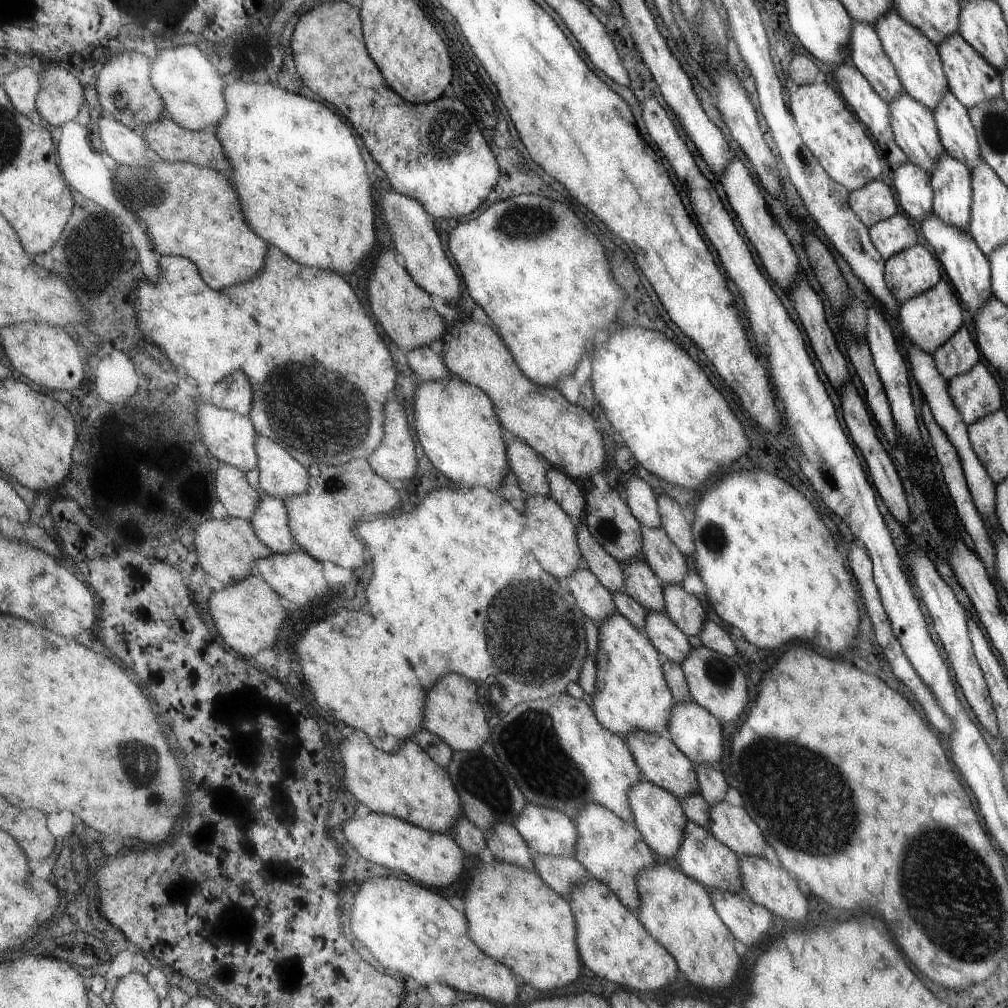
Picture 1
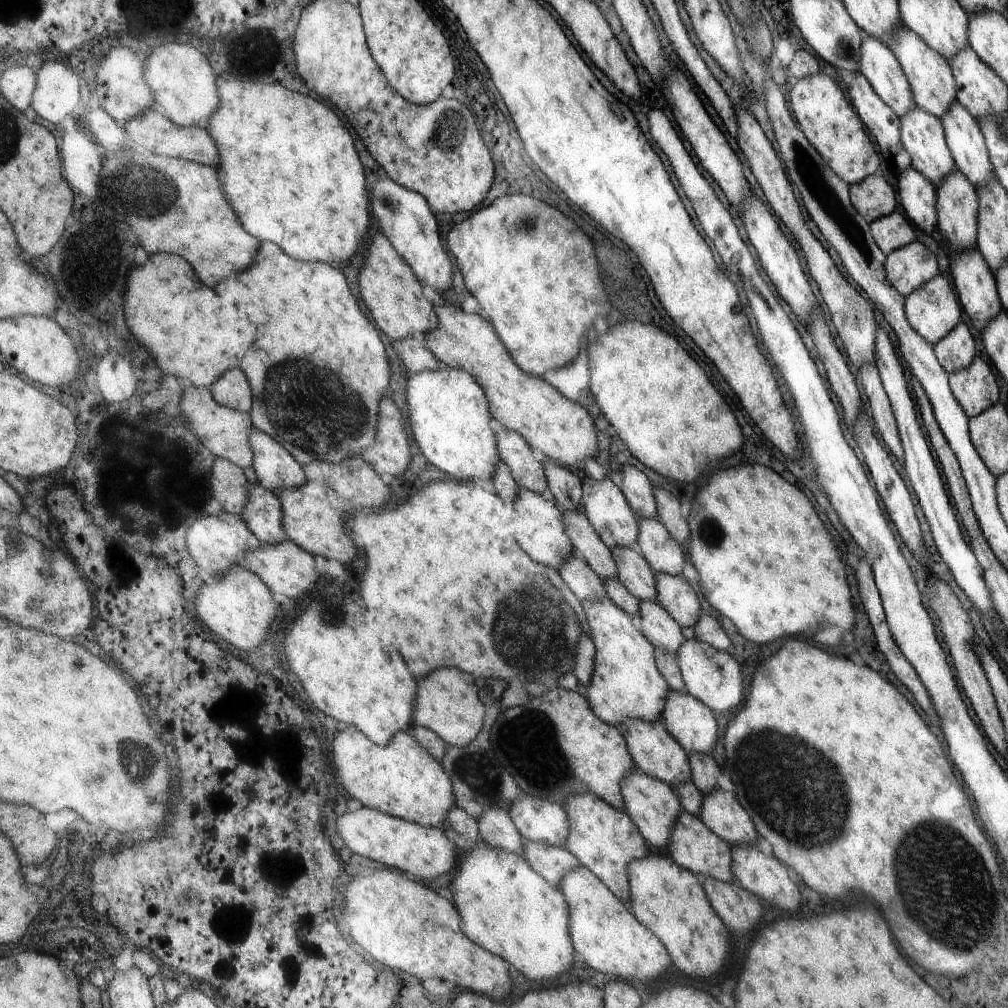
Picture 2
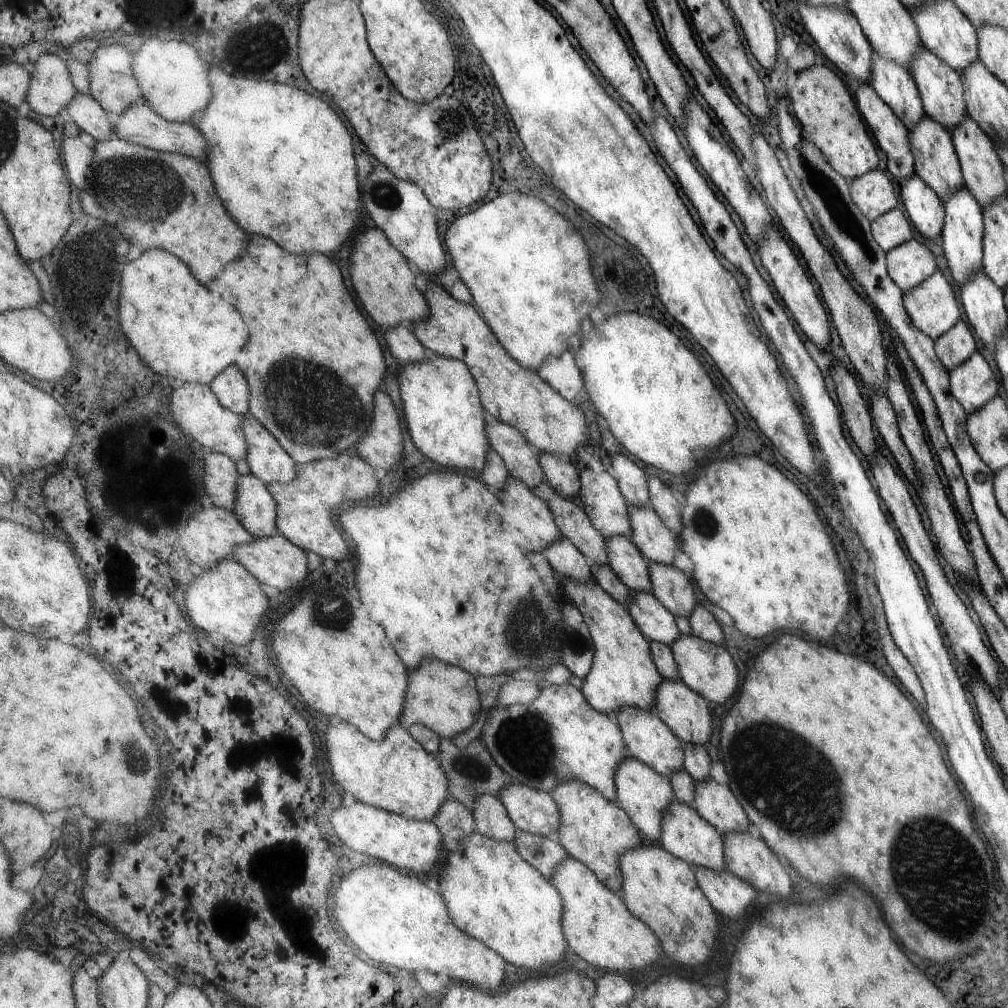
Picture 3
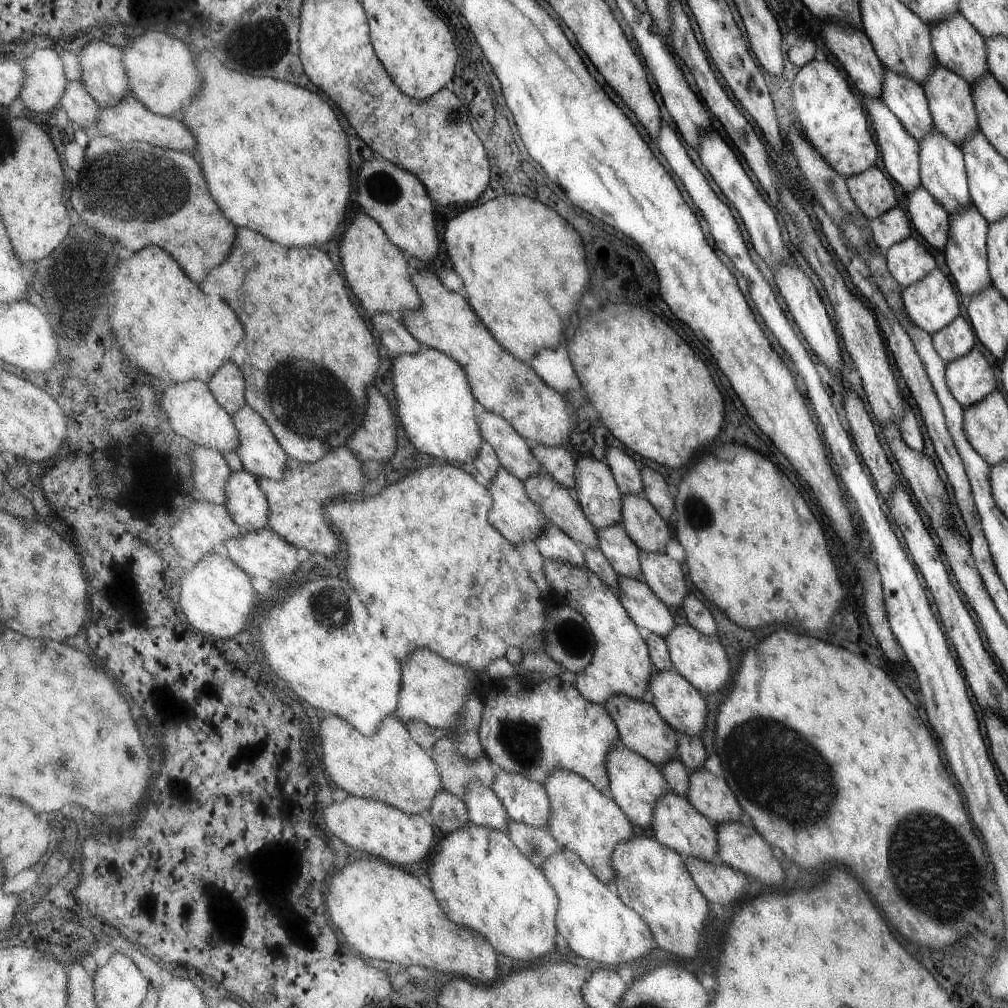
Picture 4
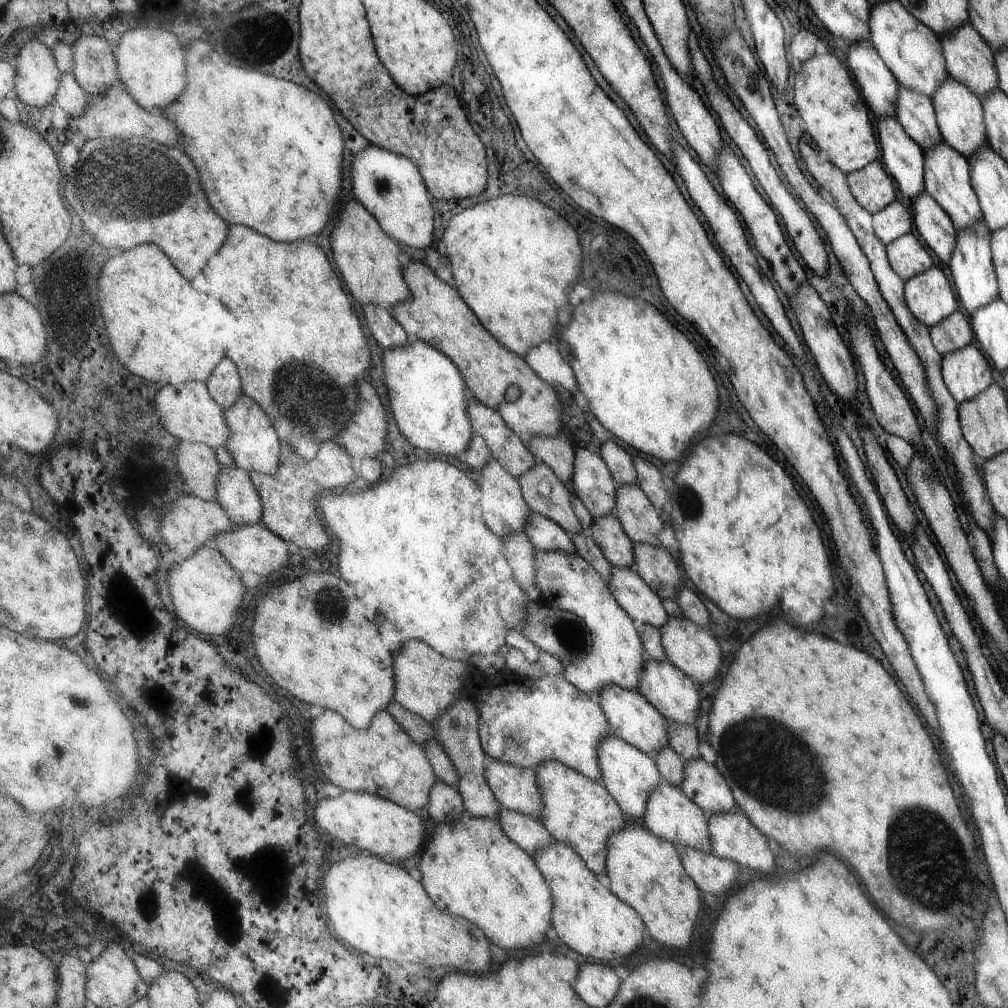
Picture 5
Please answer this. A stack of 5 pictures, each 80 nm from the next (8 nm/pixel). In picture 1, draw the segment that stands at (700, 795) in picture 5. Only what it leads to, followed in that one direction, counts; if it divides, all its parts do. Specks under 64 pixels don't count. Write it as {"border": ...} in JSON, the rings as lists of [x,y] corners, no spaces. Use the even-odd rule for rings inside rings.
{"border":[[[719,801],[708,808],[706,828],[721,844],[729,847],[738,857],[763,857],[766,840],[759,827],[741,806]]]}

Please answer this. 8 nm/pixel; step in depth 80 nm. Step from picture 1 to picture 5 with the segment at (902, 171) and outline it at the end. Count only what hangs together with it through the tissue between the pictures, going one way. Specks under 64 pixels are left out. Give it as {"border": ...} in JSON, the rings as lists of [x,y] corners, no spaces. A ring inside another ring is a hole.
{"border":[[[926,191],[911,200],[915,230],[922,236],[942,266],[947,266],[957,243],[957,230],[950,216]]]}

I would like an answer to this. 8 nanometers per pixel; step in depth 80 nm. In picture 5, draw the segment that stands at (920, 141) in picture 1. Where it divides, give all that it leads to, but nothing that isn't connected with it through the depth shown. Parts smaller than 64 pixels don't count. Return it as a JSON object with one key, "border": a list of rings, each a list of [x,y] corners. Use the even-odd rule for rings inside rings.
{"border":[[[943,142],[925,149],[925,191],[950,216],[957,231],[982,220],[982,209],[970,183],[969,160]]]}

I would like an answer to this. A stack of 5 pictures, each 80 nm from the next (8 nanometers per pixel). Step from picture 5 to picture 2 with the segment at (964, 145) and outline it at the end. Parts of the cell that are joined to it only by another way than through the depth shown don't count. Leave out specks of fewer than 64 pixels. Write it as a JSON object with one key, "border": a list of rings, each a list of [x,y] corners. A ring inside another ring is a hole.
{"border":[[[903,24],[900,25],[900,30],[894,33],[894,40],[887,44],[887,48],[899,60],[900,67],[912,88],[915,104],[923,112],[931,113],[938,119],[945,115],[952,103],[957,100],[954,75],[947,60]]]}

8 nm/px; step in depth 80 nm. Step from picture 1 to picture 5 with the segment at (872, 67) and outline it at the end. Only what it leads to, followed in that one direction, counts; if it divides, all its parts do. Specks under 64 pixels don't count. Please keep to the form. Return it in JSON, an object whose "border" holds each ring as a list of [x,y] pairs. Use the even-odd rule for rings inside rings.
{"border":[[[898,85],[894,117],[905,129],[907,136],[910,136],[923,151],[941,142],[937,114],[929,97]]]}

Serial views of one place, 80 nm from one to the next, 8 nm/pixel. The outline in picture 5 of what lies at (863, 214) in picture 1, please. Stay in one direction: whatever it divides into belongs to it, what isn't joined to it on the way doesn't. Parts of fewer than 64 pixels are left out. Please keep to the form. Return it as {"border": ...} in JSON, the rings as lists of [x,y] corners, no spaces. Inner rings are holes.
{"border":[[[879,161],[867,163],[857,171],[848,172],[846,183],[853,198],[872,215],[893,202],[895,190],[879,166]]]}

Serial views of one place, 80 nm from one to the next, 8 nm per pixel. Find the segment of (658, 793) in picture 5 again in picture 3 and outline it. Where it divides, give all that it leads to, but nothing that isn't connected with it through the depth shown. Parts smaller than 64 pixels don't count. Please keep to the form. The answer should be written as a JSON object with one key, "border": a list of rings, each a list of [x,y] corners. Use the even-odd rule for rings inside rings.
{"border":[[[673,798],[673,802],[669,804],[665,815],[662,816],[661,828],[660,845],[670,852],[671,856],[678,857],[690,866],[707,867],[714,871],[725,869],[725,848],[722,835],[716,828],[713,828],[711,823],[703,820],[691,805]]]}

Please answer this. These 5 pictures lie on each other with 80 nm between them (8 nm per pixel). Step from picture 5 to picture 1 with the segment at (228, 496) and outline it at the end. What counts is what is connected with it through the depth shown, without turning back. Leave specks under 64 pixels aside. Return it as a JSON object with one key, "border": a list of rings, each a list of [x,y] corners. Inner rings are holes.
{"border":[[[263,492],[251,522],[259,538],[275,553],[299,550],[300,544],[290,527],[290,512],[283,499]]]}

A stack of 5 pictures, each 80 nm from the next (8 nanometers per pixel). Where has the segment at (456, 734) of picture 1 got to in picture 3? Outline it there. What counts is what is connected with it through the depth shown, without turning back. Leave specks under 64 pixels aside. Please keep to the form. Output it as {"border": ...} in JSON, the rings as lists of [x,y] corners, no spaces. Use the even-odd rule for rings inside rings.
{"border":[[[429,659],[427,664],[419,664],[419,668],[411,672],[411,682],[406,688],[405,706],[397,722],[406,730],[411,724],[422,724],[440,737],[451,739],[454,734],[469,728],[475,722],[477,710],[479,698],[475,692],[473,675],[458,666]]]}

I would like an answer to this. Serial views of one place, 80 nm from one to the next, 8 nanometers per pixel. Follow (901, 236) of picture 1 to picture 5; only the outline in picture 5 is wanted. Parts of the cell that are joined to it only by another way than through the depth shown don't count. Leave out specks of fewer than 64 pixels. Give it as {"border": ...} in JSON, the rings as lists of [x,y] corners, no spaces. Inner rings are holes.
{"border":[[[894,200],[886,204],[881,211],[872,214],[872,229],[885,246],[911,230],[911,218],[907,210]]]}

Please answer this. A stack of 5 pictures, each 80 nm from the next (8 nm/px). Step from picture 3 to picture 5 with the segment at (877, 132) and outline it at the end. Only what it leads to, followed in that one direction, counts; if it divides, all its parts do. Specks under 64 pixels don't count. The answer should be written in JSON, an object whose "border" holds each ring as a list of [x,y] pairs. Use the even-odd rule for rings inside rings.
{"border":[[[877,117],[882,161],[903,195],[913,200],[925,191],[925,152],[893,117]]]}

